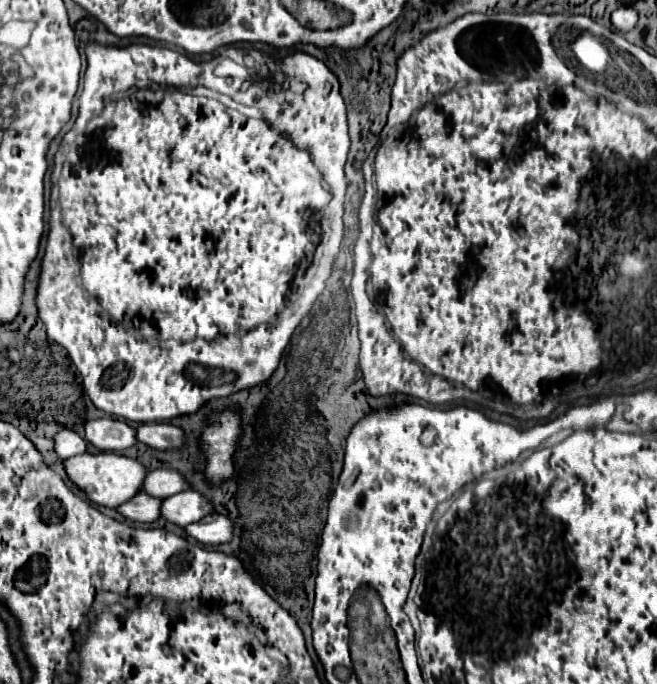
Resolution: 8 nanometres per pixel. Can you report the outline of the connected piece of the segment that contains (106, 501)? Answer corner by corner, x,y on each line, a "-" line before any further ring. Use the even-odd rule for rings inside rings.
84,452
84,454
72,456
64,460
64,468
66,468
68,480
76,484
88,496
90,502
98,506
108,506
108,508
116,508
120,506
120,502
126,502
128,498
136,496
140,492
140,482
144,480
144,474
146,474
146,468
138,460
110,454
110,452
98,452
98,454

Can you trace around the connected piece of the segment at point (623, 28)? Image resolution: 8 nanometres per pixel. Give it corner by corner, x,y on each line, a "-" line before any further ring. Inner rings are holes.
622,6
622,8
618,8
618,10
612,12
610,22
612,22
612,26
614,26
618,32
628,32
628,30
632,30
632,28
636,26
638,14
636,14
636,10

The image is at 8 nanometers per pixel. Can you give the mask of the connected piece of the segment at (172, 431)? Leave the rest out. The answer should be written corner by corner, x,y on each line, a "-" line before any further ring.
140,424
136,440
156,450
168,450
184,444
184,432
172,424

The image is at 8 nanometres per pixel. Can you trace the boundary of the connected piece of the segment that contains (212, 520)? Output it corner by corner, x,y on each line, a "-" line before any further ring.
208,514
208,516
200,518
198,522
184,526
184,532
188,536
192,536
194,540
198,540
200,544
218,546
218,544
228,542
232,538
234,530
232,530
232,522
228,522
226,516

